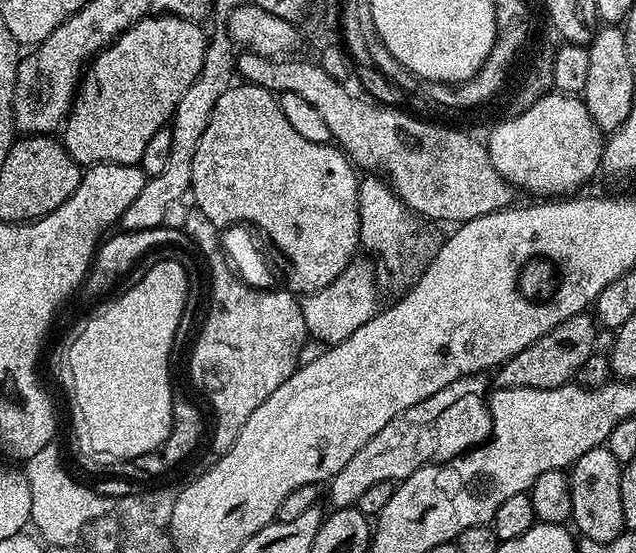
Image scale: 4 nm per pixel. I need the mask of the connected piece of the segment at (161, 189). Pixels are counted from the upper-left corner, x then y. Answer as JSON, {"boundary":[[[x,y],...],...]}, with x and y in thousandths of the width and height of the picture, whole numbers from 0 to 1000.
{"boundary":[[[349,58],[349,61],[332,60],[324,80],[321,116],[314,123],[314,137],[308,137],[308,145],[302,145],[302,159],[296,159],[296,166],[289,166],[289,174],[283,174],[283,188],[264,228],[270,239],[270,277],[264,282],[264,298],[258,302],[258,311],[231,320],[220,354],[214,354],[214,362],[208,362],[208,369],[201,369],[201,376],[195,376],[189,396],[192,416],[247,416],[259,403],[255,400],[266,391],[267,378],[285,367],[289,347],[299,344],[302,289],[308,282],[308,268],[314,262],[314,246],[321,246],[321,231],[327,231],[327,217],[333,217],[340,181],[346,181],[346,174],[352,174],[352,166],[358,166],[358,159],[369,154],[373,123],[374,98],[368,71],[355,58]]]}

